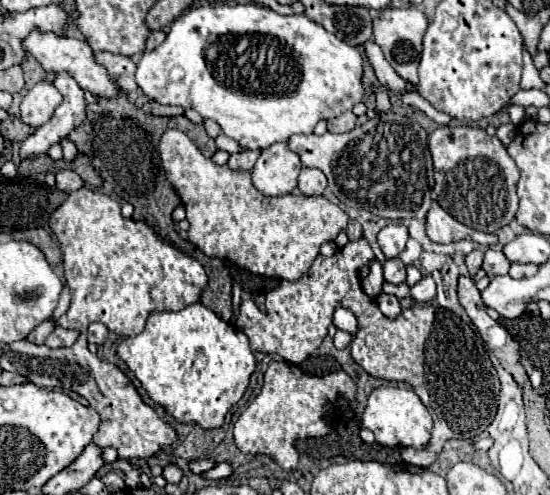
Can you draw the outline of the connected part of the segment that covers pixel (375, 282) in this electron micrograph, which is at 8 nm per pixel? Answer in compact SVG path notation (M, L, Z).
M372 260L372 262L370 262L370 272L372 272L372 274L366 278L366 282L364 282L362 286L364 286L364 292L366 292L366 294L370 294L372 298L376 298L376 296L382 292L380 288L382 288L382 282L384 282L382 264L380 264L378 260Z

